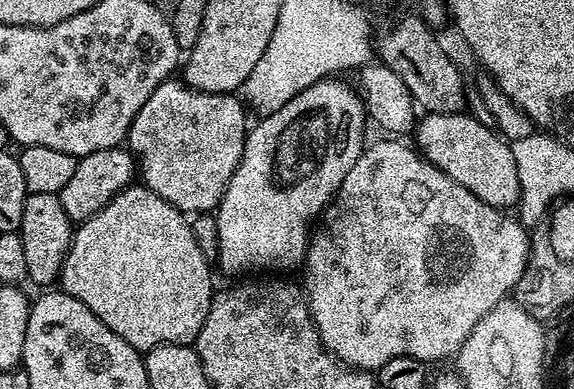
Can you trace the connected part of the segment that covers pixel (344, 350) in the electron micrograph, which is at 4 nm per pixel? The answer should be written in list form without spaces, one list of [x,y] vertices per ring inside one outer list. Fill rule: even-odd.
[[[380,138],[384,139],[378,140],[377,143],[369,142],[365,146],[358,161],[354,161],[354,169],[346,173],[342,185],[336,190],[336,196],[332,198],[331,204],[325,207],[324,214],[318,220],[318,226],[311,236],[308,253],[304,256],[302,264],[302,290],[308,297],[308,308],[325,351],[329,351],[341,363],[369,373],[379,372],[380,367],[386,365],[386,361],[394,361],[394,357],[414,357],[433,361],[432,359],[444,359],[447,355],[455,356],[466,337],[470,337],[474,325],[478,325],[478,321],[482,321],[482,317],[486,317],[486,313],[490,313],[494,305],[498,305],[509,298],[510,293],[515,292],[516,282],[522,277],[530,262],[529,232],[519,218],[512,216],[511,219],[508,216],[511,214],[505,213],[501,208],[486,205],[486,201],[478,201],[478,197],[470,193],[470,189],[458,185],[458,181],[454,181],[445,171],[421,157],[411,146],[408,148],[406,144],[399,143],[396,140],[399,138]]]

